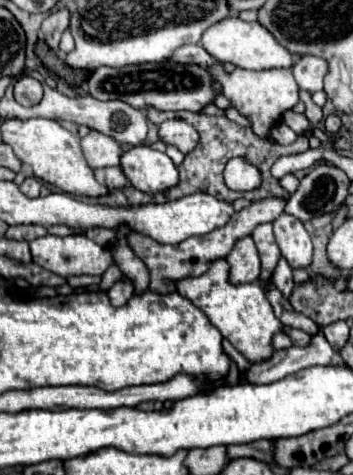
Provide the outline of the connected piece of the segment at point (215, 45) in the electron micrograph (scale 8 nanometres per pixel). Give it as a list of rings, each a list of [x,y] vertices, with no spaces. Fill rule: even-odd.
[[[230,16],[222,22],[210,26],[204,34],[200,44],[220,62],[232,62],[240,68],[248,70],[272,70],[272,68],[292,68],[294,54],[288,52],[260,22],[244,22],[238,16]]]

